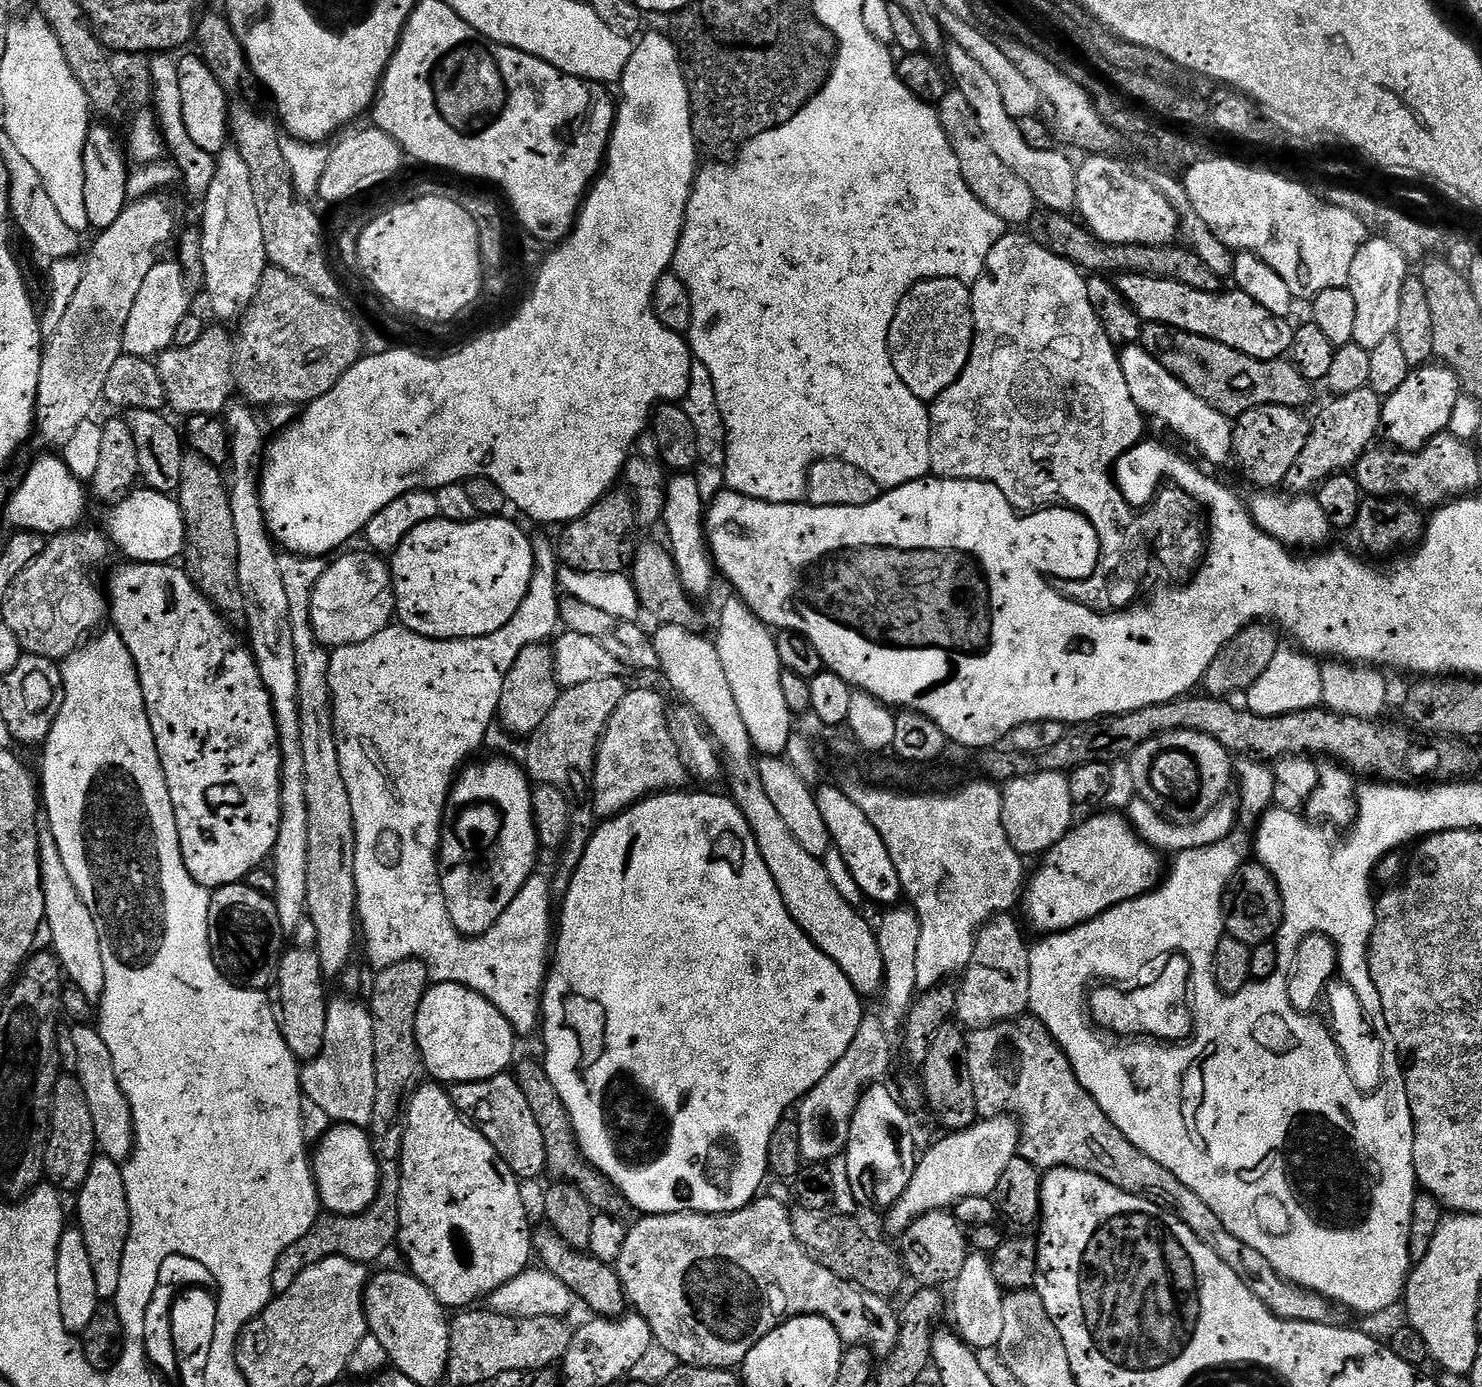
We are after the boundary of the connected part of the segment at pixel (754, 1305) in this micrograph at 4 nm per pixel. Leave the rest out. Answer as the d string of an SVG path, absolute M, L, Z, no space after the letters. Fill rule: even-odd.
M761 1195L742 1210L727 1212L721 1216L711 1216L705 1212L675 1212L661 1216L641 1215L639 1219L629 1227L626 1242L622 1246L622 1254L616 1259L614 1267L616 1273L620 1275L624 1292L628 1295L629 1305L648 1323L653 1341L659 1347L661 1344L670 1355L677 1356L680 1359L677 1361L681 1365L693 1364L699 1368L735 1369L737 1366L743 1365L746 1354L750 1354L750 1350L755 1344L762 1338L766 1338L766 1334L770 1334L778 1325L783 1324L787 1316L824 1316L836 1327L845 1345L870 1346L873 1353L880 1358L890 1355L898 1342L900 1318L897 1309L895 1307L892 1309L888 1305L891 1303L885 1297L867 1292L859 1284L850 1284L848 1281L838 1278L838 1274L826 1270L826 1266L819 1264L798 1242L798 1238L794 1234L794 1226L791 1225L789 1206L787 1207L780 1200L775 1200L772 1196Z

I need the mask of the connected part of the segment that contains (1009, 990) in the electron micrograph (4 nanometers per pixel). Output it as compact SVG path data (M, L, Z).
M1012 914L997 916L976 936L972 961L964 969L956 993L954 1016L965 1029L1011 1022L1029 1011L1030 944L1024 941L1024 932L1014 917Z

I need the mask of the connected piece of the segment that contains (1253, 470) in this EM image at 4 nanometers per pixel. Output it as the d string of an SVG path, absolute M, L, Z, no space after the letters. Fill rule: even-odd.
M1267 404L1266 406L1258 406L1254 410L1246 410L1246 414L1242 414L1235 421L1234 431L1232 434L1232 456L1234 464L1240 467L1240 472L1252 484L1257 484L1260 490L1276 490L1279 484L1283 485L1287 481L1290 474L1290 466L1294 466L1294 462L1298 462L1298 454L1302 454L1302 450L1308 441L1308 433L1310 431L1310 420L1304 417L1303 411L1291 408L1290 406L1282 406L1281 404Z

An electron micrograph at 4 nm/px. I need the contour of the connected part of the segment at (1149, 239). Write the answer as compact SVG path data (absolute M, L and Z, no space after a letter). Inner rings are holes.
M1092 154L1076 170L1076 207L1080 212L1079 219L1083 221L1089 232L1100 237L1107 244L1141 244L1147 248L1162 248L1173 243L1178 236L1178 217L1174 206L1167 200L1155 183L1139 180L1131 176L1116 160L1111 160L1108 154Z

